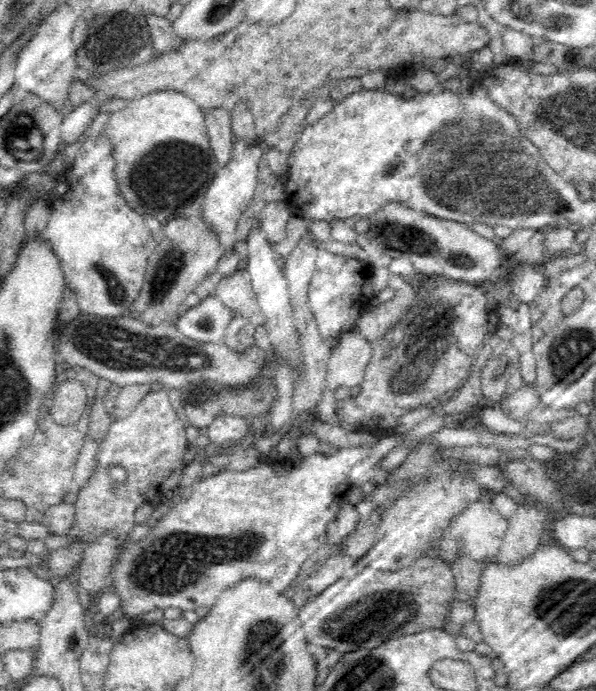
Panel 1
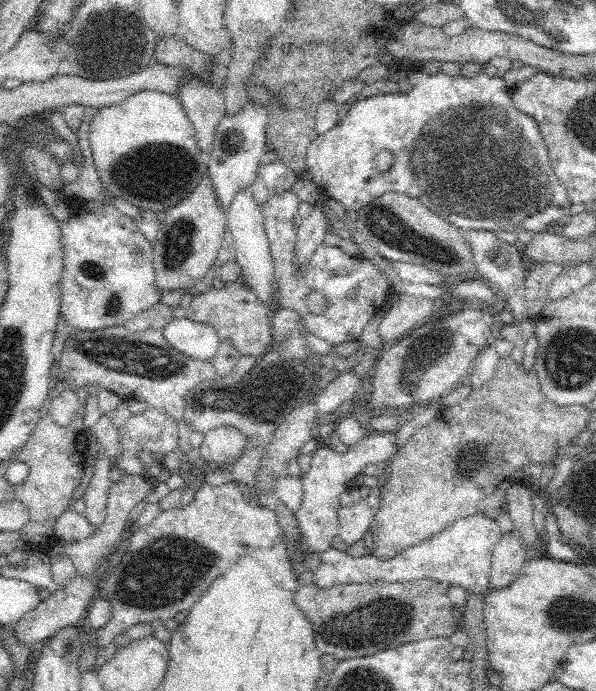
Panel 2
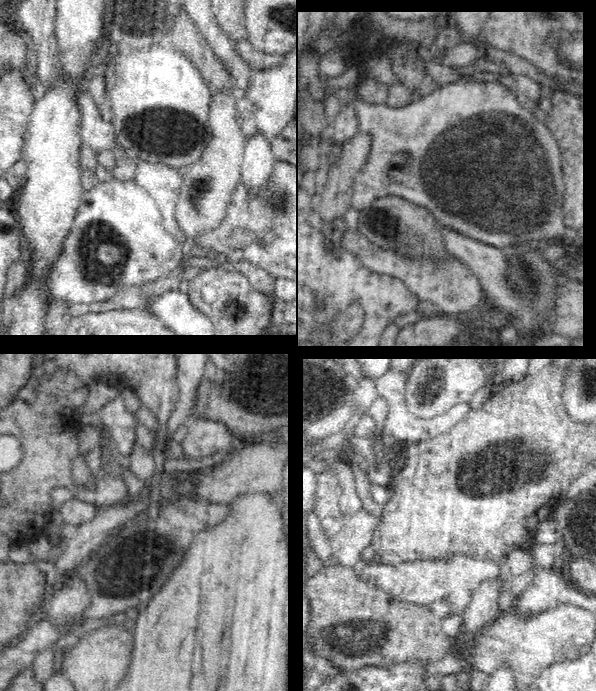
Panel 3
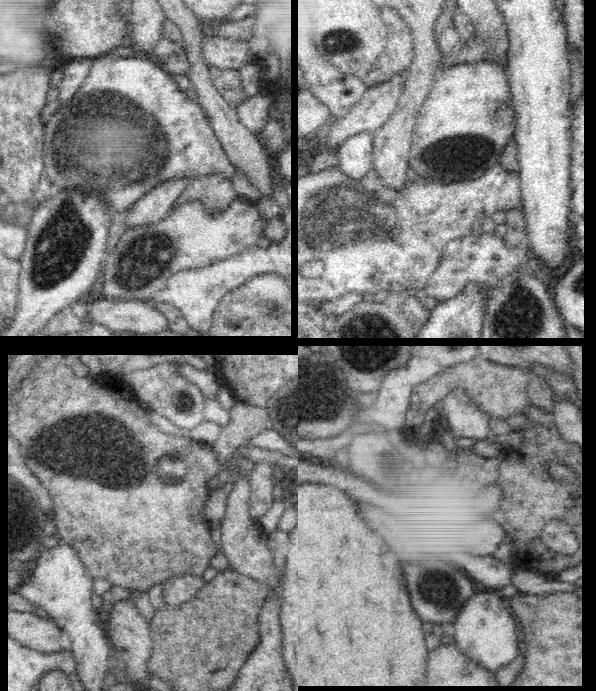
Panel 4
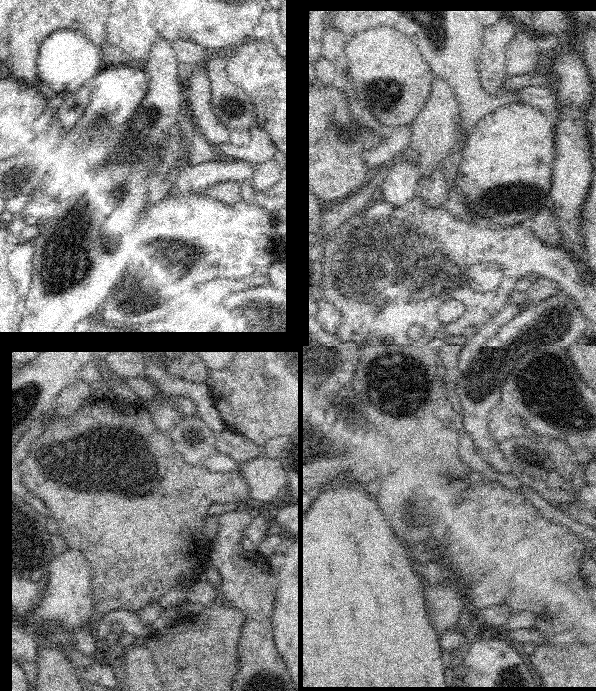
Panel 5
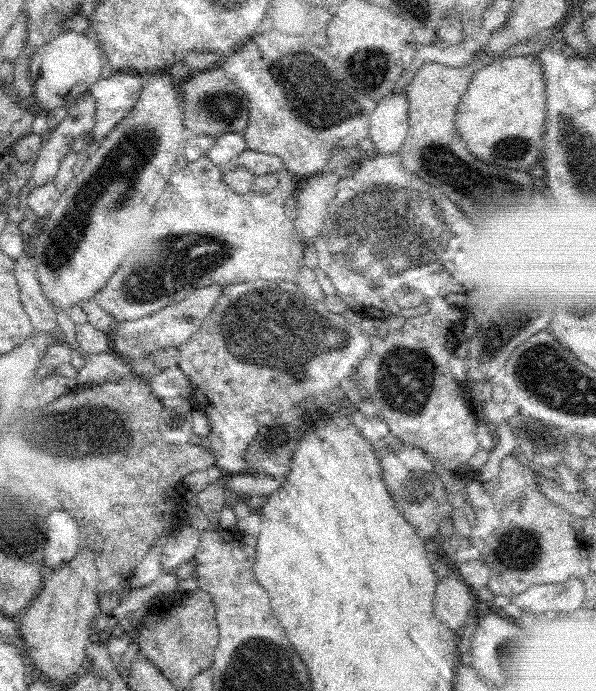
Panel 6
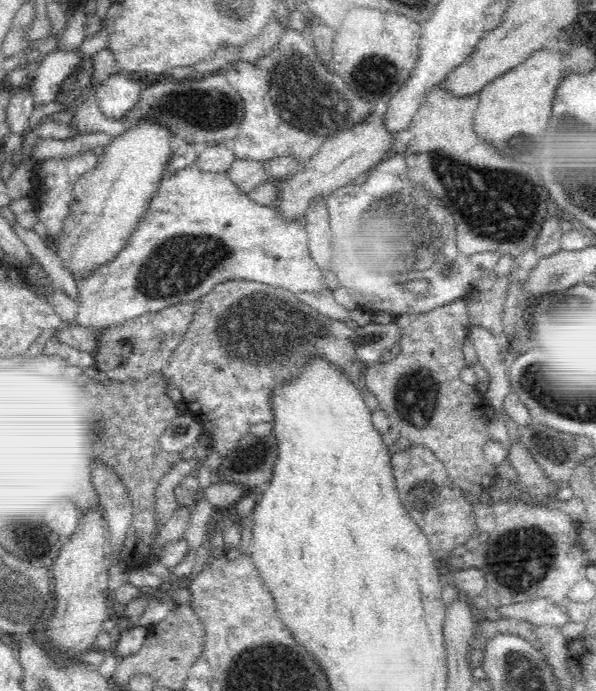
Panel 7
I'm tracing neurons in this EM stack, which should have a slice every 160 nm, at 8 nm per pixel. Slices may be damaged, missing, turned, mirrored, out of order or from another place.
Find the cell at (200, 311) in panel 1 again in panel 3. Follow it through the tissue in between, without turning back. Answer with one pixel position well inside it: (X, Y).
(174, 310)

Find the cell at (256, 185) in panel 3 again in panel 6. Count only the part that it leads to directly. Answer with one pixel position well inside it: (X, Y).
(390, 125)

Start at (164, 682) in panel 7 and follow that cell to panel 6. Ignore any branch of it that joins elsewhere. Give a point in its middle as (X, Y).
(181, 637)

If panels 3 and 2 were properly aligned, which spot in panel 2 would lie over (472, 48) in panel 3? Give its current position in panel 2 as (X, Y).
(448, 35)

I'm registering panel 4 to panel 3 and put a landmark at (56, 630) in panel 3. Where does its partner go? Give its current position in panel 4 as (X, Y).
(498, 649)

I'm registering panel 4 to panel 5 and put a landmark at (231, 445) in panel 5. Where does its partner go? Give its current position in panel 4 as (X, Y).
(221, 422)

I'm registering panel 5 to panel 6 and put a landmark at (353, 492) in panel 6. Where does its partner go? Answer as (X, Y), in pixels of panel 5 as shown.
(360, 520)

